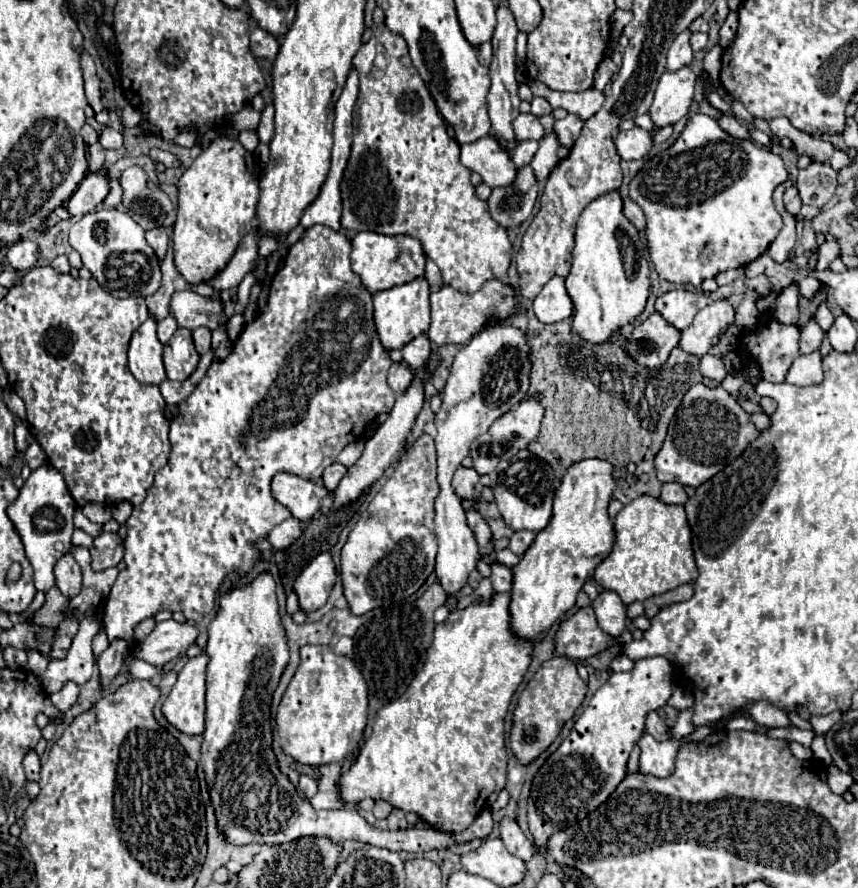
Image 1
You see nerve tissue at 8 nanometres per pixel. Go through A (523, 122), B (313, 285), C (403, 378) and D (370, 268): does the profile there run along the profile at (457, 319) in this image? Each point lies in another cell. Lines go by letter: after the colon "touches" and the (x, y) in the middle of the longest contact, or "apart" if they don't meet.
A: apart
B: apart
C: apart
D: apart

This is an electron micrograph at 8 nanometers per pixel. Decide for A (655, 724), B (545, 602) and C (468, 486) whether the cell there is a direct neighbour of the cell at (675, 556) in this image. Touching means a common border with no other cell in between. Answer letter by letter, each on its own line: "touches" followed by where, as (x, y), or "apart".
A: apart
B: touches (609, 552)
C: apart

